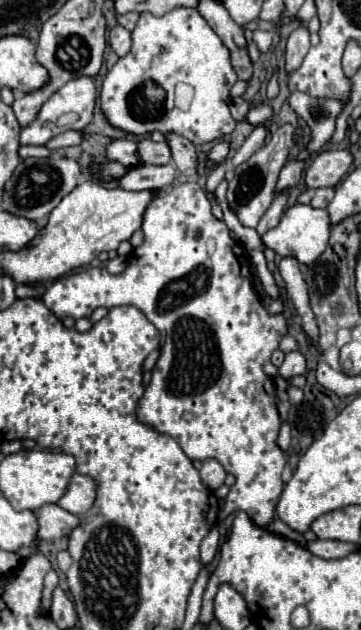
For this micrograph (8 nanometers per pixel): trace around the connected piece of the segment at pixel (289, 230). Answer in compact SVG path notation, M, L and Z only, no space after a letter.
M296 203L284 211L280 223L274 229L270 229L266 235L262 235L262 241L266 247L274 249L280 257L292 257L298 263L310 265L324 253L324 247L328 245L328 237L330 237L328 211Z

